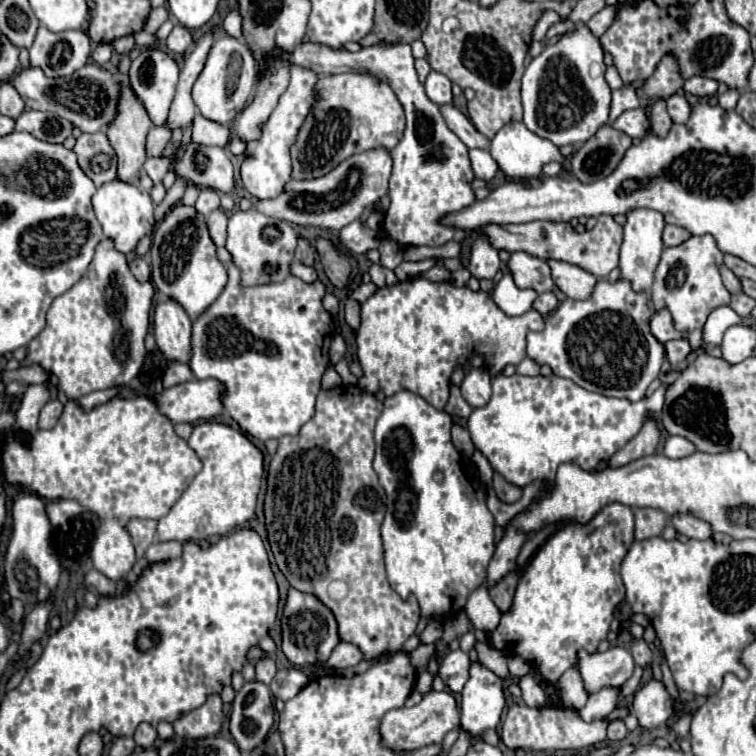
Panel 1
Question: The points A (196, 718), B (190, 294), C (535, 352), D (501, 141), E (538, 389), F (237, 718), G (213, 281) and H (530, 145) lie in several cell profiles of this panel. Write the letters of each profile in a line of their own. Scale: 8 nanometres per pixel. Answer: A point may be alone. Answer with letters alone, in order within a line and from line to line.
A
B G
C
D H
E
F

